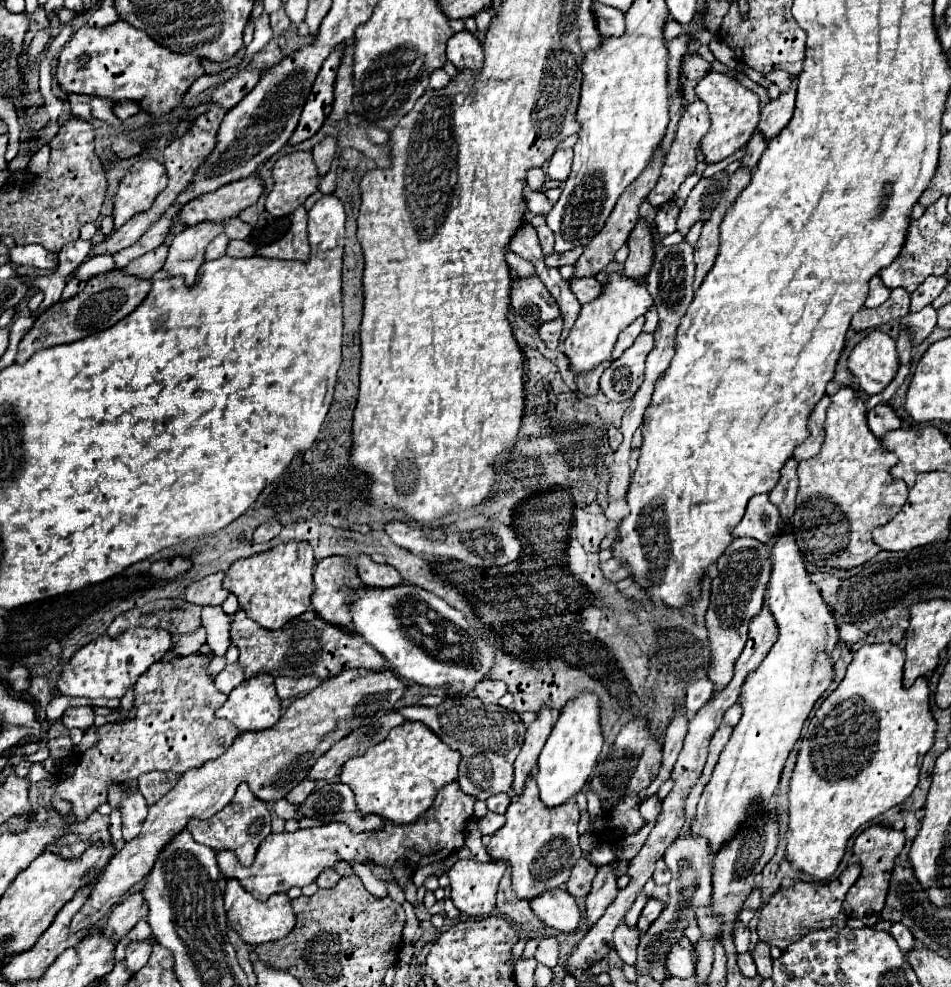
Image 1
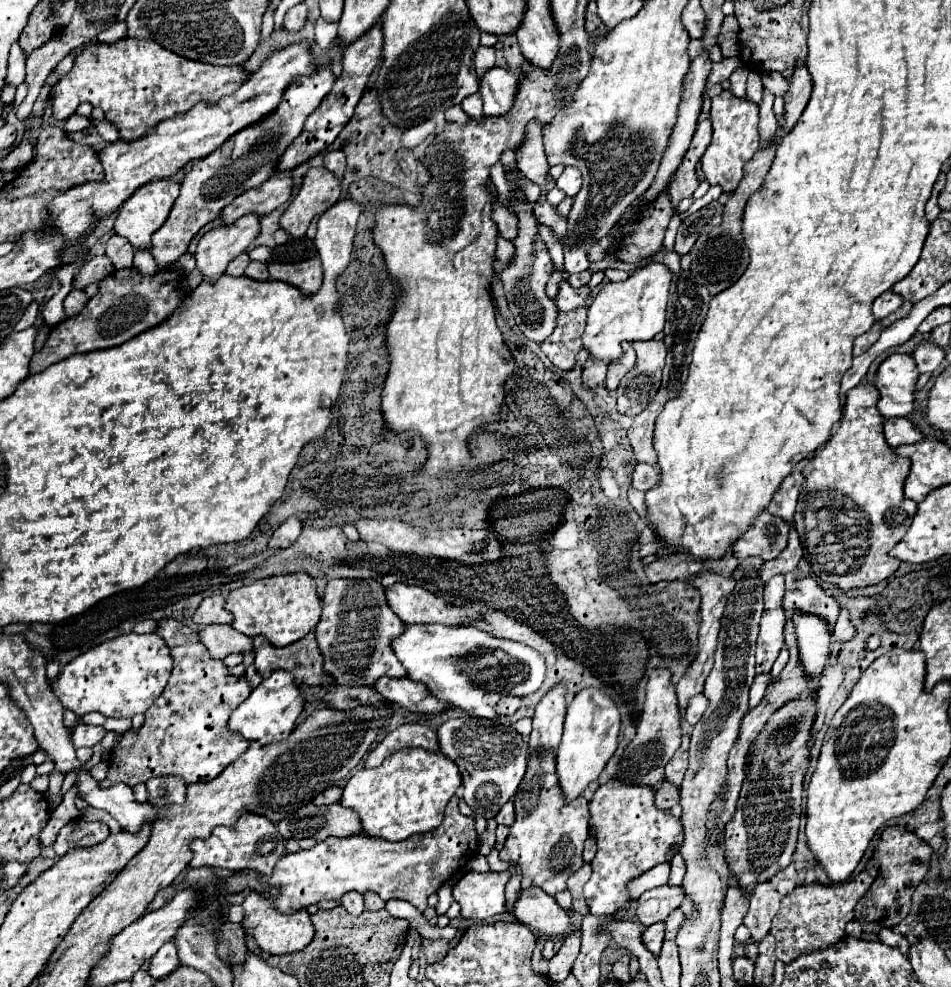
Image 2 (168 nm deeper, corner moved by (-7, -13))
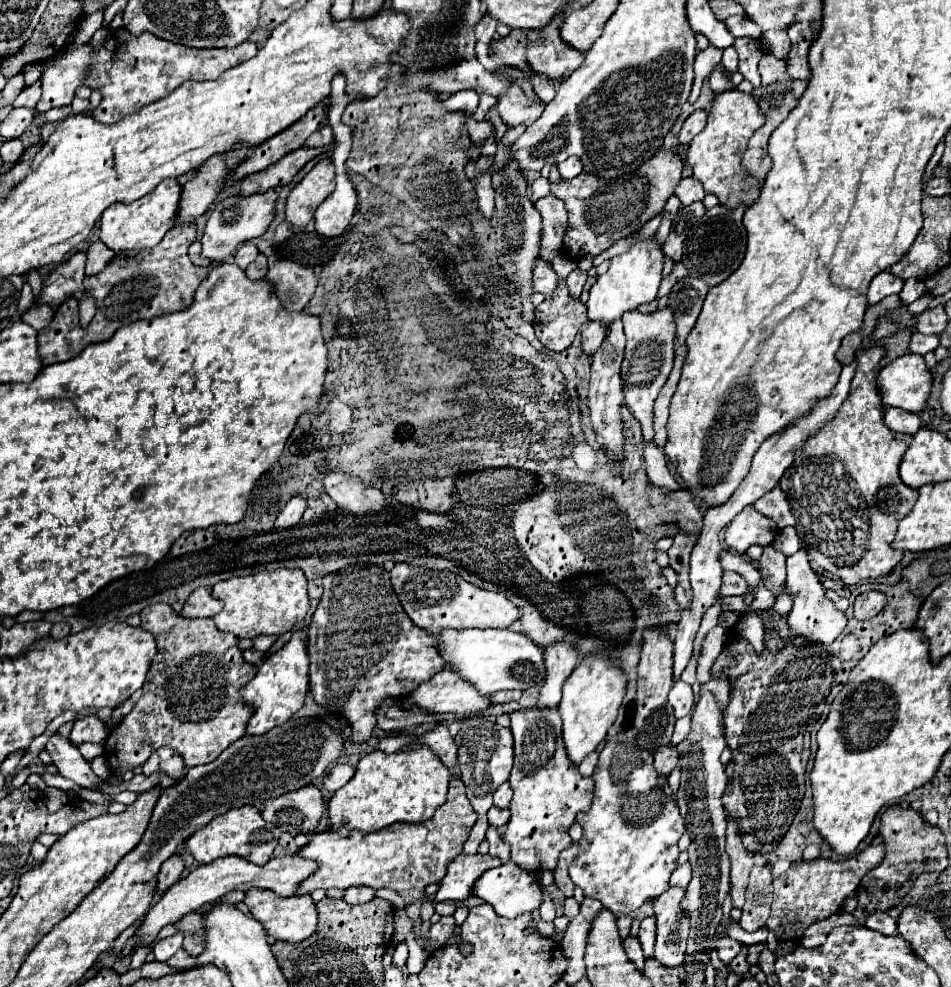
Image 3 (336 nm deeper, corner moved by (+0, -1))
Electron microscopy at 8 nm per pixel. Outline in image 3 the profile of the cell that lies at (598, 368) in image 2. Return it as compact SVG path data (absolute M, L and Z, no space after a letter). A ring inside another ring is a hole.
M589 321L581 333L581 339L583 339L583 351L587 355L593 355L593 351L597 351L597 347L603 343L607 331L605 327L601 327L601 323L593 323Z

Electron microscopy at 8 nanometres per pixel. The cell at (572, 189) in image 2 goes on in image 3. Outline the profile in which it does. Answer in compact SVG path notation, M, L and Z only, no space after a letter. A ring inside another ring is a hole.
M577 157L565 159L563 163L559 163L559 171L561 171L561 177L563 177L563 179L573 179L575 175L579 175L579 173L583 171L581 159L577 159Z

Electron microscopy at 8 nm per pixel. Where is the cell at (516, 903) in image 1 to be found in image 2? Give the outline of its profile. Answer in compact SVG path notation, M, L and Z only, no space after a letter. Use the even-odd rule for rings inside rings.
M512 871L512 877L506 885L506 913L508 915L512 915L512 907L516 905L516 897L520 895L520 879L522 879L520 871Z

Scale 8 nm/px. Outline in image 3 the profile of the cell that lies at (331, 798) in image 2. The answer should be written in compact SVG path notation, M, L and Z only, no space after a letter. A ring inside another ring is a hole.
M335 765L335 767L325 775L323 787L333 793L333 791L341 789L345 783L349 783L349 781L353 779L353 775L355 775L355 767L353 767L353 765Z

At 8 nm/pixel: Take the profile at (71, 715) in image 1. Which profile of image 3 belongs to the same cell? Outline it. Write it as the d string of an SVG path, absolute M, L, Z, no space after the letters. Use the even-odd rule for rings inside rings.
M91 715L91 717L85 717L85 719L79 719L75 721L73 725L73 731L69 735L69 741L73 745L81 745L81 743L103 743L107 739L107 727L103 721L99 721L99 717Z

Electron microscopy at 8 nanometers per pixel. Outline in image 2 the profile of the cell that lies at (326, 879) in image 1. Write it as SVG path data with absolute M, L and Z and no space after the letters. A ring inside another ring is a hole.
M350 891L350 893L344 893L340 903L352 913L352 915L358 915L364 911L364 903L362 903L362 895L356 893L356 891Z

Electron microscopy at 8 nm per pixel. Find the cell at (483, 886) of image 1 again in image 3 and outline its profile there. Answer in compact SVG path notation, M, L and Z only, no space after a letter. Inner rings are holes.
M457 855L447 865L447 875L441 879L437 901L463 901L471 897L473 883L487 871L501 865L499 857L491 855Z

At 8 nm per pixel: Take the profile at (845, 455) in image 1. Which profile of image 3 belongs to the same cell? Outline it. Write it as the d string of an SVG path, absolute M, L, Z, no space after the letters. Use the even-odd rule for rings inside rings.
M883 345L861 347L855 353L857 369L851 381L851 393L827 425L823 425L815 435L809 435L807 443L795 453L795 459L779 481L779 487L787 495L791 513L797 519L797 535L807 545L807 555L827 573L843 579L845 585L859 585L867 579L891 575L891 571L901 563L903 553L891 549L897 533L897 523L909 515L917 501L917 491L907 487L899 477L901 455L907 451L903 441L893 437L893 431L885 427L883 403L877 395L877 371L885 357Z

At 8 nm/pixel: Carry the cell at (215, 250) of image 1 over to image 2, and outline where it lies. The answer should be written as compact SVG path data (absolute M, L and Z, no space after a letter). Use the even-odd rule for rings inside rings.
M240 253L236 259L232 259L232 263L228 263L226 273L228 273L228 275L234 275L234 277L240 277L240 275L244 275L244 267L246 267L248 263L250 263L248 253Z

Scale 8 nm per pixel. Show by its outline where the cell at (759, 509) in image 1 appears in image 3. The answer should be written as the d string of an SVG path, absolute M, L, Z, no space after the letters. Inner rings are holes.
M751 505L745 507L725 529L725 543L737 553L745 553L751 545L767 547L775 541L775 537L775 523L769 517L757 513Z

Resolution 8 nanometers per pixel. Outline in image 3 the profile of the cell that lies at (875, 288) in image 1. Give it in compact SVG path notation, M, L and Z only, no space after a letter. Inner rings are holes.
M889 271L879 273L879 275L873 277L873 281L871 281L871 285L869 285L867 301L869 301L869 305L875 305L875 303L879 303L883 297L893 295L893 293L899 293L901 289L903 289L903 279L891 275Z

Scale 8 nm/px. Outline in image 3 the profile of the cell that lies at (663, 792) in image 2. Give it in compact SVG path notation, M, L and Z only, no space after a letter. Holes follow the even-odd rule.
M661 745L655 753L655 769L661 775L669 775L673 767L677 765L677 761L679 761L679 755L677 755L675 745Z

